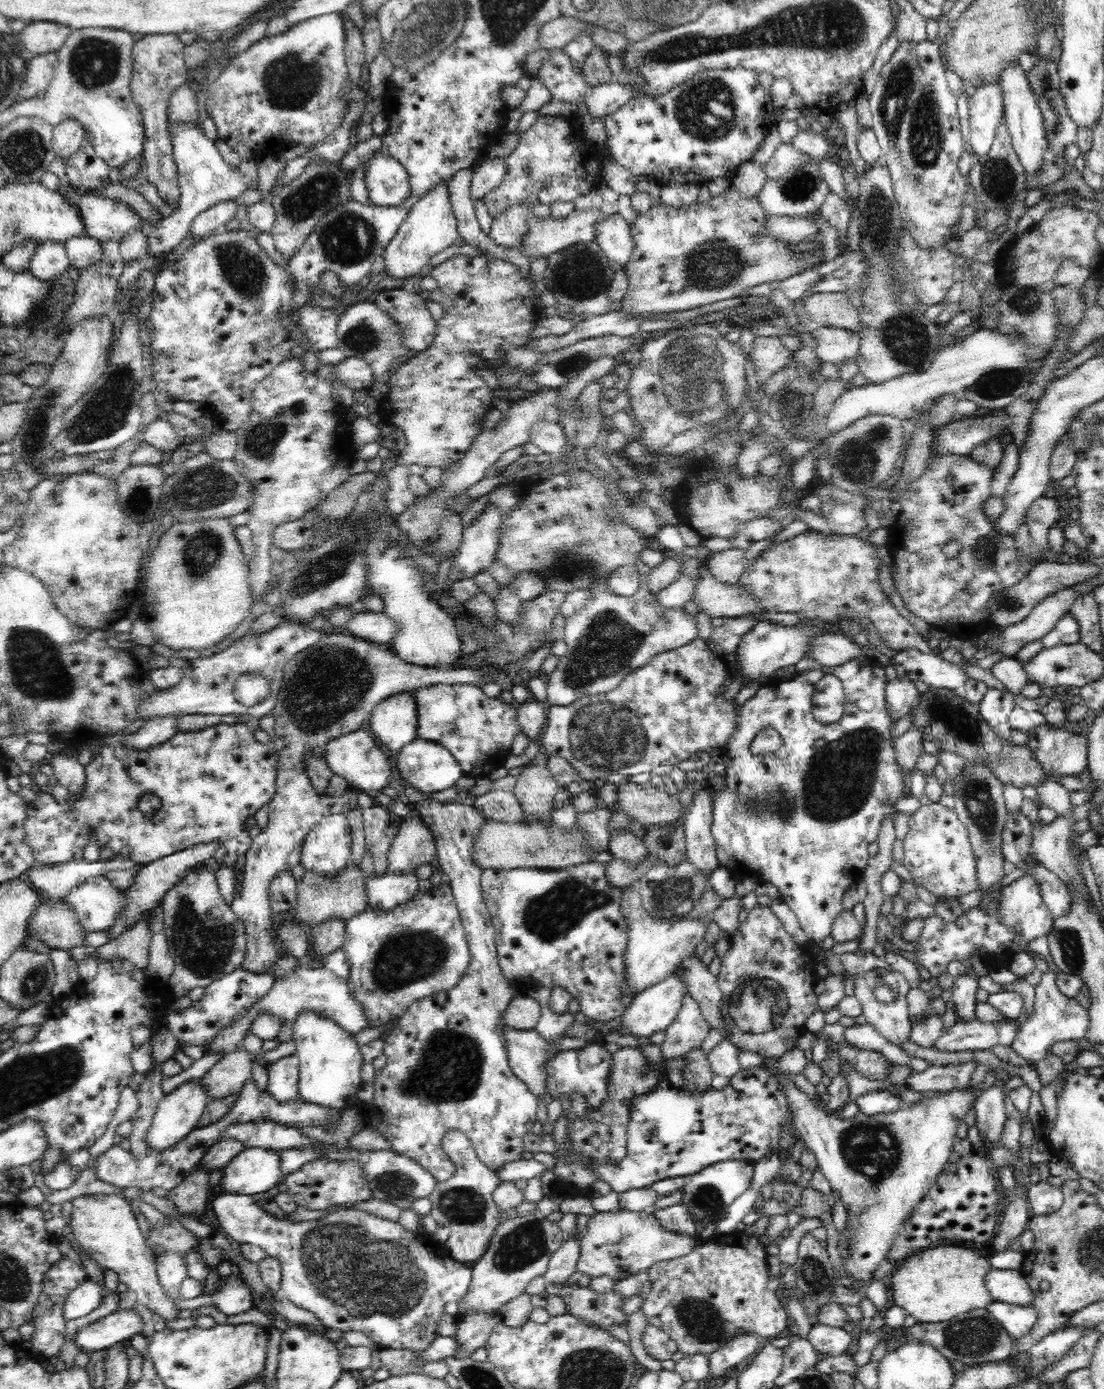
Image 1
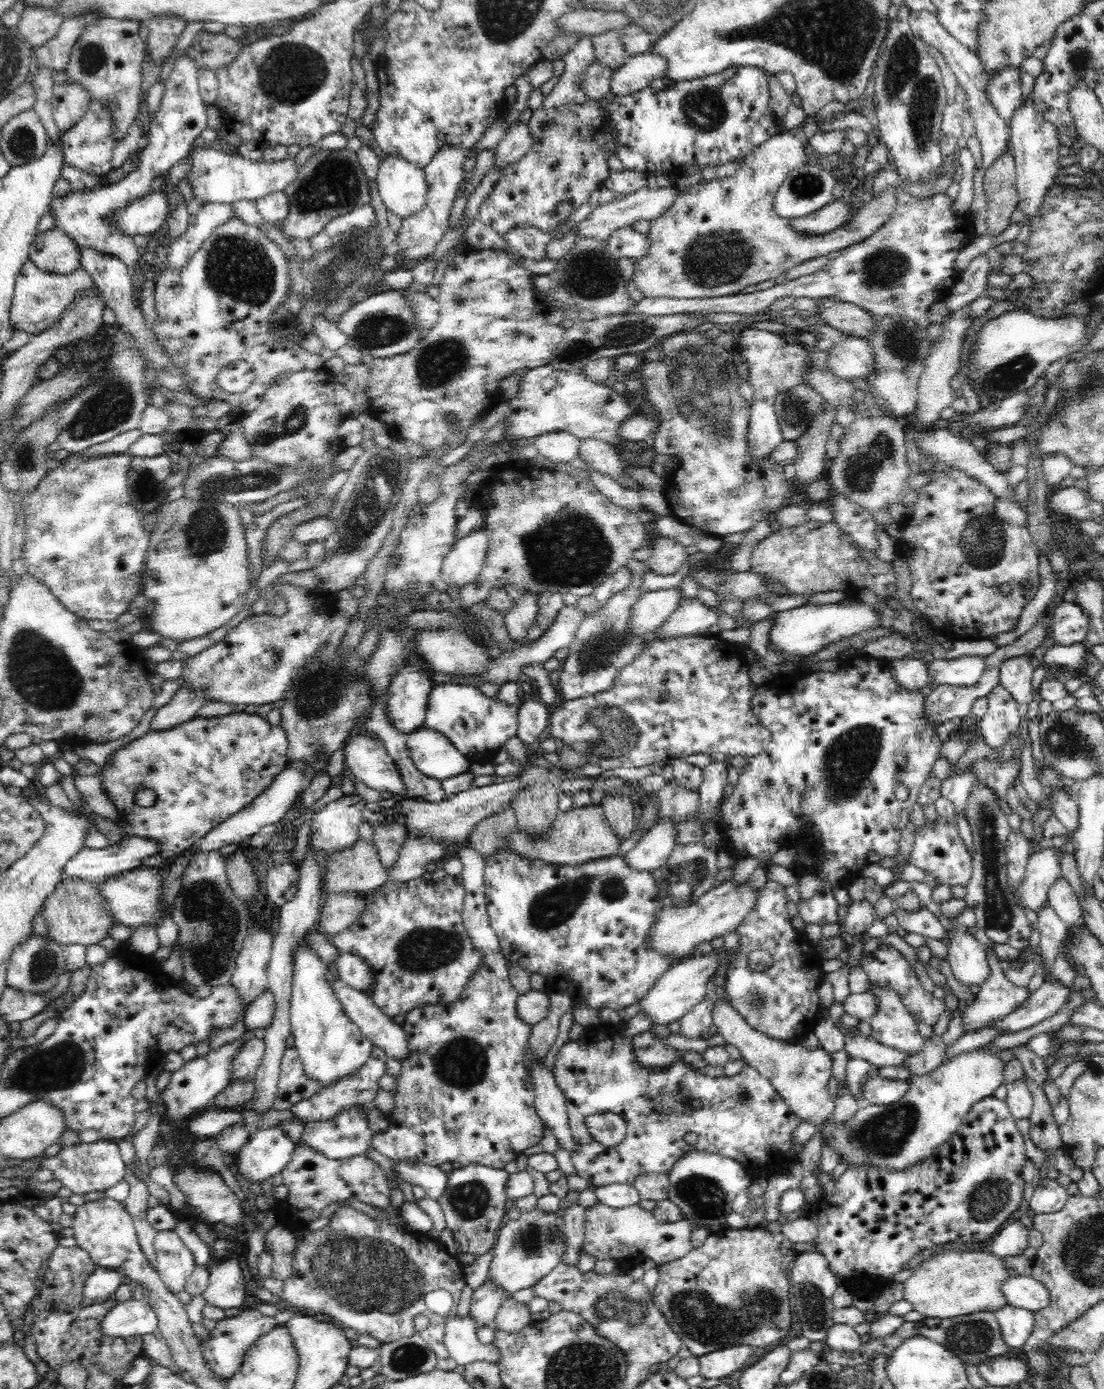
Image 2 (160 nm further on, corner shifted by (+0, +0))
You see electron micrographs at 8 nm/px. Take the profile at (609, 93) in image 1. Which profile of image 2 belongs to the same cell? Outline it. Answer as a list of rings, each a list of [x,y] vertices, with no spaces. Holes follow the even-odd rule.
[[[646,52],[631,56],[610,78],[610,91],[615,96],[626,96],[628,93],[652,86],[656,78],[664,77],[668,61],[663,56]]]

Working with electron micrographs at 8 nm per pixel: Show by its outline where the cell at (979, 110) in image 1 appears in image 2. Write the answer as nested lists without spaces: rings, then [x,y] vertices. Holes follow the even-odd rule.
[[[1020,67],[1003,68],[992,75],[986,86],[991,106],[1005,121],[1010,120],[1020,102]]]

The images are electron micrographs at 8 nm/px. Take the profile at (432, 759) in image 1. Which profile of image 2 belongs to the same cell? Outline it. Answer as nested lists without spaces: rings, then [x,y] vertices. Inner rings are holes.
[[[424,726],[407,736],[409,755],[420,772],[440,782],[468,772],[470,760],[440,732]]]

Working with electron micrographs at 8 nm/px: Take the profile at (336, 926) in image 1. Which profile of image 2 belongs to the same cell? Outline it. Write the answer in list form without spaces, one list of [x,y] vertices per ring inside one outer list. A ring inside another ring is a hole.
[[[330,893],[324,897],[315,929],[332,940],[360,918],[365,905],[366,896],[360,893]]]

